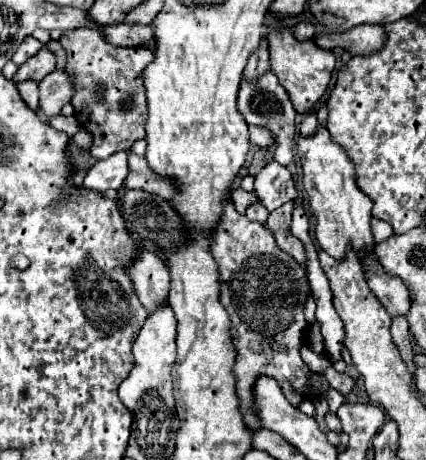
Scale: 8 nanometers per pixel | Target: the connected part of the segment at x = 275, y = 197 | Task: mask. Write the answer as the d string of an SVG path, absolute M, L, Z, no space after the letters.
M276 160L268 162L256 176L254 176L256 196L266 210L276 210L282 204L294 200L298 196L294 188L294 180L288 168L280 166Z

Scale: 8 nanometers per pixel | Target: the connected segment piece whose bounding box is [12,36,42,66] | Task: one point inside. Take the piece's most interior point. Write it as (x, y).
(30, 46)

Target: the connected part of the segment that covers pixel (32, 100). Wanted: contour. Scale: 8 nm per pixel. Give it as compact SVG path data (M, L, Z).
M18 82L16 88L18 88L22 100L24 100L32 110L38 112L38 84L36 84L36 82Z

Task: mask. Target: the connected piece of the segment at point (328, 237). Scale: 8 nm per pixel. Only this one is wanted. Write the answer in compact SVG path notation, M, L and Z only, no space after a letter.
M318 126L314 136L298 136L296 152L304 170L304 190L308 194L310 212L316 218L316 240L322 250L334 258L342 258L346 246L350 244L356 252L362 248L372 248L376 242L370 232L370 210L372 202L358 190L354 182L354 162L342 146L330 138L330 132L324 126Z

